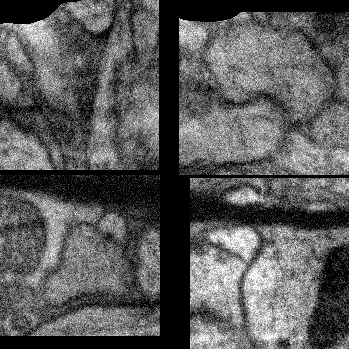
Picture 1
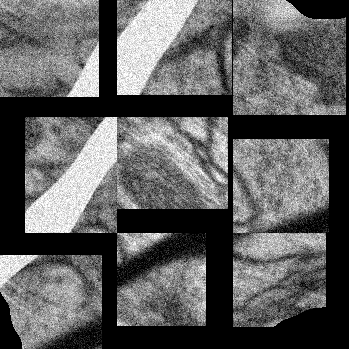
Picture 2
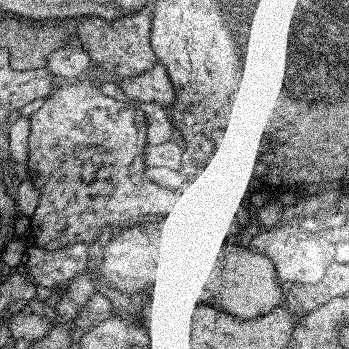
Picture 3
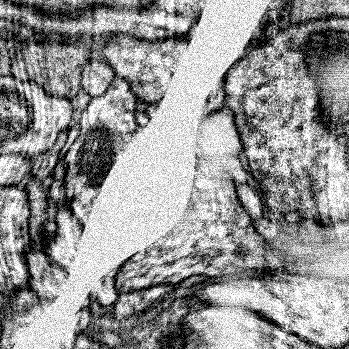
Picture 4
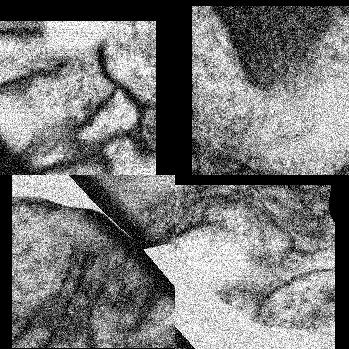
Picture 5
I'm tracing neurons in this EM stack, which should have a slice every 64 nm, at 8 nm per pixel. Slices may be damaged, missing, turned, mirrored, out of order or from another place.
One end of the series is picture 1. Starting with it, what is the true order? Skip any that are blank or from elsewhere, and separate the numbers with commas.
1, 5, 3, 4, 2

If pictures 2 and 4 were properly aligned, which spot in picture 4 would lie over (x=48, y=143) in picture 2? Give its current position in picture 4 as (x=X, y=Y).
(x=32, y=131)

